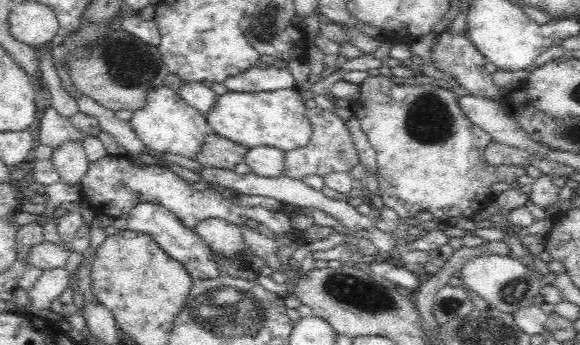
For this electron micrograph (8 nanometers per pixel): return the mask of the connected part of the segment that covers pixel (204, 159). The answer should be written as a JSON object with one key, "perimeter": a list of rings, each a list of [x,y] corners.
{"perimeter":[[[211,131],[204,136],[204,144],[194,159],[201,166],[233,170],[236,164],[243,162],[246,153],[246,147]]]}

